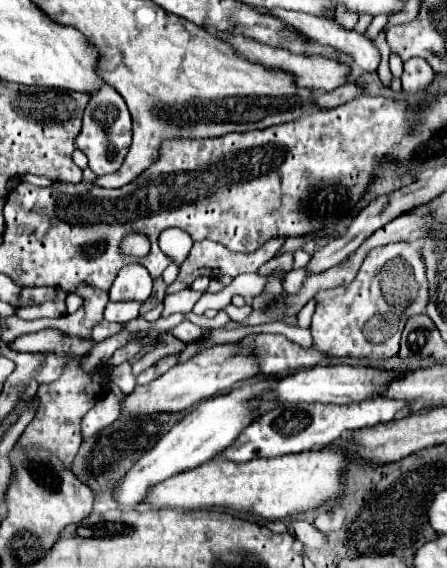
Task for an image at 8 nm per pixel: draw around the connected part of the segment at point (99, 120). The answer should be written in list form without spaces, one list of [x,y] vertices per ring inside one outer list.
[[[101,85],[101,89],[91,95],[91,101],[87,103],[83,115],[83,127],[75,139],[75,145],[87,155],[89,167],[95,175],[115,173],[123,165],[125,155],[131,147],[131,115],[123,97],[113,87]]]

